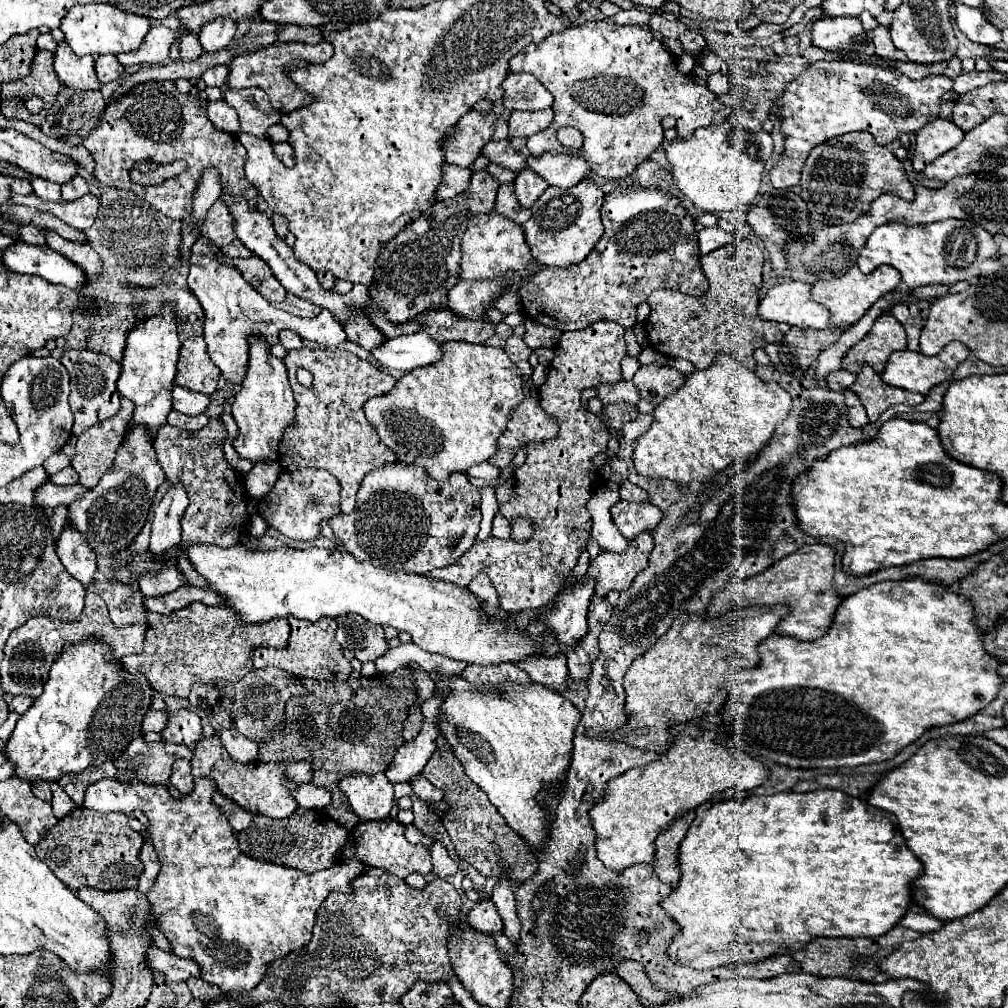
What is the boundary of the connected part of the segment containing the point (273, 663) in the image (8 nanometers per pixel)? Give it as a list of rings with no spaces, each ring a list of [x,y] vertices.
[[[294,616],[288,618],[290,622],[290,638],[286,648],[257,648],[253,653],[253,665],[256,669],[266,667],[280,668],[286,672],[294,672],[298,678],[316,678],[316,680],[346,680],[352,672],[350,662],[342,654],[342,646],[336,642],[336,620],[330,616],[324,616],[322,620],[310,622],[310,620],[294,620]]]

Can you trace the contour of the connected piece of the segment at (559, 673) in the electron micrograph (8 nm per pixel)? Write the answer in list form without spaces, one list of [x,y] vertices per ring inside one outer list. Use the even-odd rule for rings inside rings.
[[[530,656],[530,660],[522,660],[518,664],[534,682],[540,682],[552,690],[566,688],[568,668],[566,656]]]

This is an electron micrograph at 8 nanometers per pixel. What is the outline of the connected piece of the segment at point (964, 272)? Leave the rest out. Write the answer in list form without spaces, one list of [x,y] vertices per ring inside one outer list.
[[[942,220],[934,224],[906,226],[884,224],[878,226],[858,256],[858,268],[870,274],[882,264],[894,266],[902,274],[902,282],[914,290],[926,284],[954,284],[958,280],[970,280],[980,274],[980,264],[998,254],[994,238],[978,224],[966,220]]]

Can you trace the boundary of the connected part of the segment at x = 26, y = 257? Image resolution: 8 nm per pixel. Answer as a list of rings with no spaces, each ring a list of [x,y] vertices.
[[[16,242],[2,254],[2,262],[20,274],[36,274],[44,280],[66,286],[74,292],[80,292],[88,286],[86,272],[78,268],[74,262],[64,258],[62,254],[54,252],[48,246],[32,246],[24,242]]]

